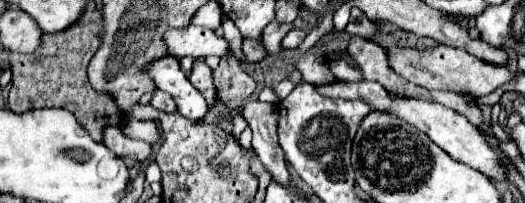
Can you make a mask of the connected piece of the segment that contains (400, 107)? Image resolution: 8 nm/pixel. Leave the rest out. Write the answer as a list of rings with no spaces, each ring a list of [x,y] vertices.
[[[338,81],[332,85],[320,85],[316,89],[328,97],[360,99],[360,101],[366,101],[372,109],[392,113],[392,115],[400,117],[402,121],[414,125],[422,133],[426,133],[440,149],[444,149],[458,163],[464,163],[464,165],[484,173],[492,181],[508,181],[508,175],[506,175],[504,167],[500,165],[500,155],[494,151],[494,147],[486,141],[486,137],[478,131],[476,125],[472,125],[466,117],[462,117],[460,113],[456,113],[450,107],[444,107],[444,105],[432,103],[432,101],[422,101],[422,99],[390,99],[388,91],[384,91],[384,87],[380,87],[378,83],[372,83],[372,81],[358,81],[358,83]]]

